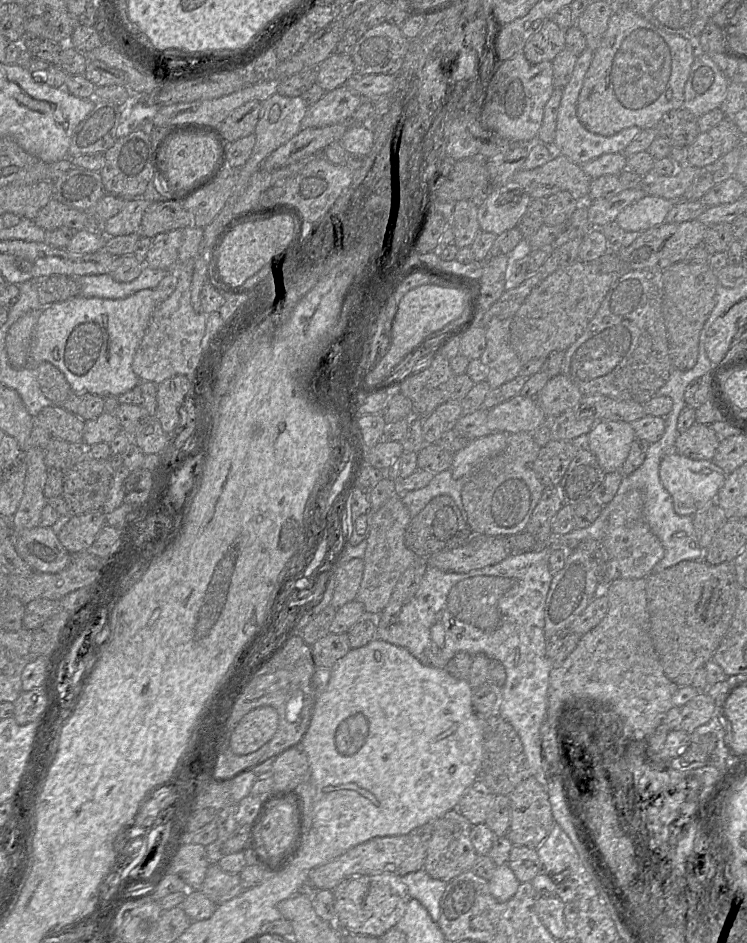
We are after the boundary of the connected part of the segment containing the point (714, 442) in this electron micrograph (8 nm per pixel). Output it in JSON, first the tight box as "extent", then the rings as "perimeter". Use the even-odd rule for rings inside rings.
{"extent":[674,422,720,460],"perimeter":[[[696,422],[686,431],[678,433],[674,444],[674,451],[695,460],[713,460],[719,444],[720,441],[711,425]]]}

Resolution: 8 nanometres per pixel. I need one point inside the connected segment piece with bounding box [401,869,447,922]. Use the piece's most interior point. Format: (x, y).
(428, 891)

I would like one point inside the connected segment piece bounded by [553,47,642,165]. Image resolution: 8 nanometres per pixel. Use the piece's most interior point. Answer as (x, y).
(572, 139)

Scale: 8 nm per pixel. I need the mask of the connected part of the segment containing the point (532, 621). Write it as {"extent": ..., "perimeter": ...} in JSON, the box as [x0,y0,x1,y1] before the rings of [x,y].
{"extent":[376,549,553,785],"perimeter":[[[550,549],[512,553],[502,561],[469,572],[445,572],[427,566],[417,591],[402,606],[391,625],[377,623],[376,637],[409,650],[422,663],[445,668],[448,661],[459,651],[471,655],[485,654],[490,660],[501,662],[506,671],[506,681],[499,691],[496,711],[518,733],[530,768],[543,785],[544,770],[540,729],[546,720],[548,708],[548,685],[553,660],[546,655],[544,636],[544,609],[553,574],[549,570]]]}

